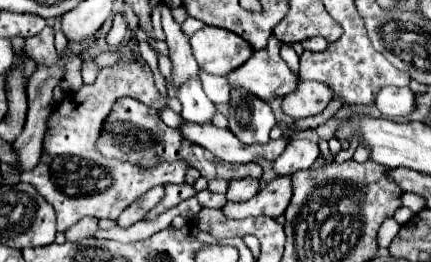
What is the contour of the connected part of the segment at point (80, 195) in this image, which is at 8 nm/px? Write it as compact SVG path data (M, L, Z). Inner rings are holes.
M135 60L129 64L107 66L99 72L93 84L83 84L79 90L69 92L69 96L65 96L55 106L53 114L47 120L41 158L43 162L39 162L33 170L21 174L21 182L33 184L55 208L59 232L65 232L85 216L117 220L119 214L149 188L159 184L165 186L185 182L185 170L189 168L185 162L163 162L155 168L143 170L129 162L107 160L95 150L95 140L99 138L103 120L107 118L115 100L123 96L131 96L155 110L161 110L165 106L163 96L155 88L149 66L143 66Z

